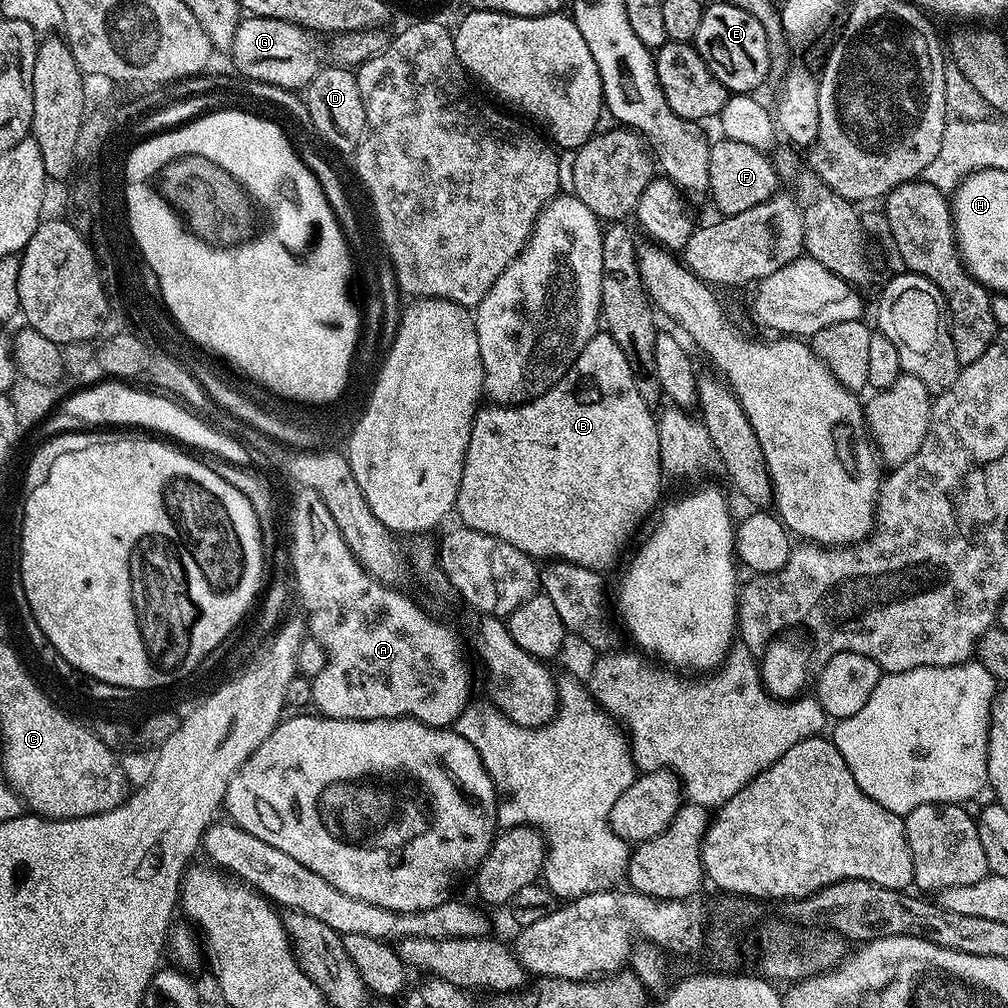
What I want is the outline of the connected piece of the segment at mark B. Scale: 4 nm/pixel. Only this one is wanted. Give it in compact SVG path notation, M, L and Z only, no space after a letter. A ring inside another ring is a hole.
M597 331L596 335L590 338L590 342L586 342L582 354L578 354L568 373L553 388L546 390L546 394L534 398L528 404L505 406L489 403L477 412L474 426L470 430L470 446L466 450L466 458L462 466L462 482L458 486L458 498L454 509L455 515L457 517L460 515L459 523L470 530L497 536L500 540L510 542L510 546L522 550L527 556L539 558L541 561L544 559L544 562L565 560L593 570L610 567L619 558L620 547L627 542L628 535L636 528L636 523L643 516L651 517L654 509L661 503L659 430L657 417L652 411L653 409L642 400L637 387L634 386L634 374L631 373L630 362L627 361L621 346L618 346L618 342L607 331Z

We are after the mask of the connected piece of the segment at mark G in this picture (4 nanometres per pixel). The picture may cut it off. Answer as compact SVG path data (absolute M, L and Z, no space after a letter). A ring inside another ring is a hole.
M248 14L241 19L238 30L234 30L230 59L236 63L235 71L241 77L276 87L304 90L322 66L322 40L320 44L319 39L315 31L300 24Z

